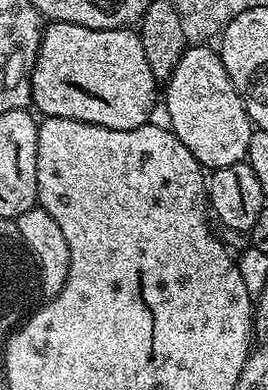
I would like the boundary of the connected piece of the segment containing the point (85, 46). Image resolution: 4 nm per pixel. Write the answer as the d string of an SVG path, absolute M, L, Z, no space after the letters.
M55 21L45 26L32 70L31 106L37 107L41 116L70 117L70 121L102 125L106 129L138 129L153 118L152 106L155 103L157 106L158 80L154 73L150 73L146 49L142 49L142 41L135 30L126 27L86 29L82 25Z

